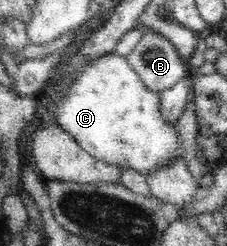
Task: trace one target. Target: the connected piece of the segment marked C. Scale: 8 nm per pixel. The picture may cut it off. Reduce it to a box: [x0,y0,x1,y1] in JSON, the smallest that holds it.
[53,52,180,175]

